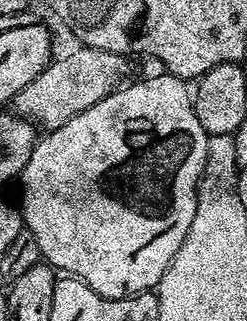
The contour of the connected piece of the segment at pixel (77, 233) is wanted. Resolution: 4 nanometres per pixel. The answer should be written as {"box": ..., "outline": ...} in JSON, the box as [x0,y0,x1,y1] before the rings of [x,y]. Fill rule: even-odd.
{"box":[21,74,209,299],"outline":[[[158,74],[152,79],[131,83],[128,87],[120,86],[101,101],[97,101],[97,105],[85,109],[85,113],[77,113],[77,117],[65,121],[65,125],[61,125],[56,131],[47,131],[44,139],[42,136],[36,142],[21,176],[23,225],[26,231],[33,233],[40,256],[56,272],[80,279],[82,283],[89,285],[89,289],[93,289],[93,293],[106,299],[128,299],[131,295],[140,295],[142,291],[158,288],[165,269],[169,269],[169,261],[173,261],[177,249],[181,249],[181,241],[185,241],[185,233],[189,233],[189,225],[193,225],[193,213],[197,213],[197,197],[200,182],[204,178],[203,166],[207,160],[209,136],[201,121],[197,121],[192,88],[176,75]]]}

